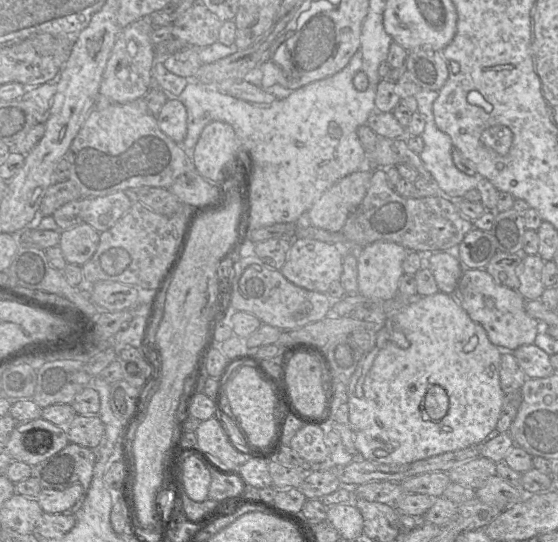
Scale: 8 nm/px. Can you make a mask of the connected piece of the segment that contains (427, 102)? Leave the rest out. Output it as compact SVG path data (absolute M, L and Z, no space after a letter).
M421 89L416 95L418 104L418 112L420 112L425 119L425 127L422 133L424 148L419 154L426 170L431 174L433 179L437 182L441 190L452 197L464 197L469 190L476 189L478 184L477 175L469 176L461 172L453 162L452 151L453 143L450 136L438 129L434 114L433 103L438 97L438 92L433 90Z

